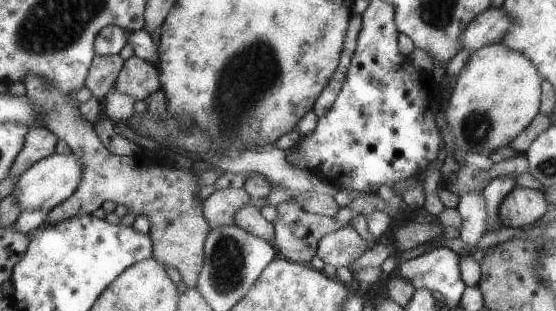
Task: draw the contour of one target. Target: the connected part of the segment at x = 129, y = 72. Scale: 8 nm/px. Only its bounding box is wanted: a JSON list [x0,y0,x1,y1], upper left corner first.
[112,58,159,101]

